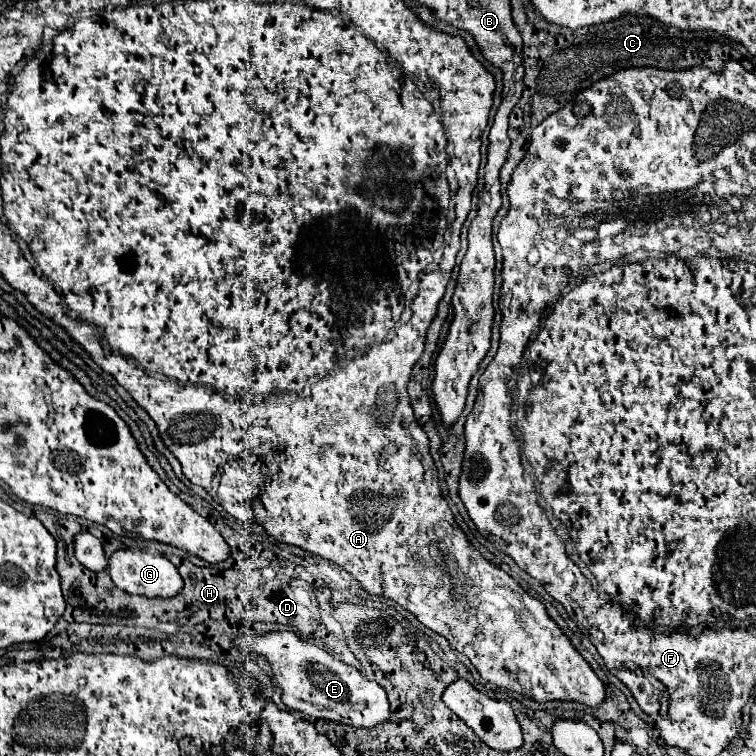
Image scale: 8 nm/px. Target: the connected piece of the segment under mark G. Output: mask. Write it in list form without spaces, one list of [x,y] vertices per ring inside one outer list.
[[[121,548],[115,550],[109,558],[109,574],[117,588],[139,594],[139,596],[175,596],[183,588],[183,580],[177,572],[177,568],[163,556],[163,554],[151,554],[141,548]]]

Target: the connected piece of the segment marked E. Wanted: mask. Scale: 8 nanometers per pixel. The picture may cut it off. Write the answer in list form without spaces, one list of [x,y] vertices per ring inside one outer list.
[[[265,632],[253,636],[235,636],[235,648],[245,654],[263,656],[275,674],[285,706],[313,718],[327,718],[355,728],[367,728],[389,718],[385,690],[367,680],[357,668],[347,666],[325,650],[301,640],[295,632]]]

